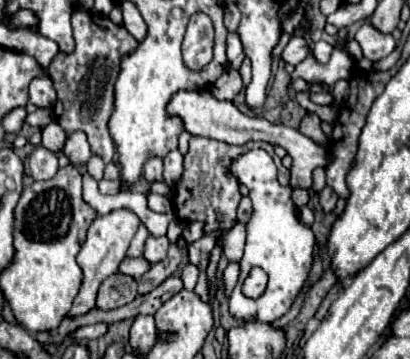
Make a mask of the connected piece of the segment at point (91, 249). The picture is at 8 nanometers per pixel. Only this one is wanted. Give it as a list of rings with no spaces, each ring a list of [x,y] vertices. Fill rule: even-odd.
[[[115,210],[115,212],[109,212],[107,216],[97,216],[93,220],[93,224],[87,232],[87,240],[77,254],[77,262],[83,270],[83,282],[81,282],[79,294],[73,300],[69,316],[79,316],[79,314],[85,314],[91,308],[95,308],[95,298],[97,298],[97,290],[99,290],[101,282],[117,272],[121,260],[127,256],[127,248],[129,248],[131,238],[137,232],[137,226],[139,226],[139,218],[131,210]]]

